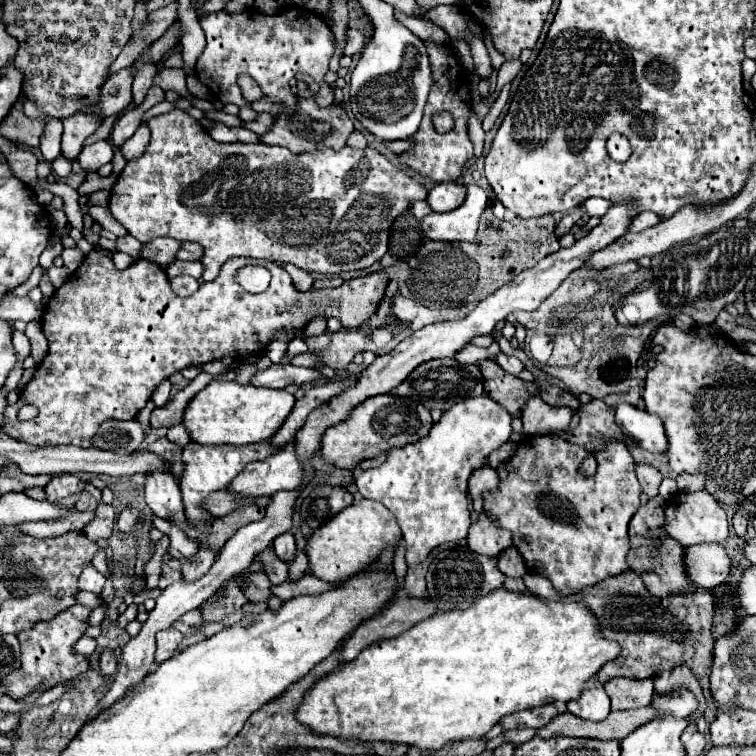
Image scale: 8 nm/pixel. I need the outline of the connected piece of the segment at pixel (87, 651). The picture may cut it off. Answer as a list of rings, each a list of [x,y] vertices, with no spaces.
[[[82,636],[82,638],[76,642],[74,650],[80,652],[80,654],[84,654],[84,656],[90,656],[90,654],[96,650],[96,640],[90,638],[90,636]]]

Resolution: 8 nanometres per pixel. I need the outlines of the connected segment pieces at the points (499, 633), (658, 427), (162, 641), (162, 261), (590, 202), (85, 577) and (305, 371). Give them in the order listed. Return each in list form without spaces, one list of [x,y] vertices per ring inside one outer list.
[[[502,588],[502,590],[494,590],[492,594],[486,594],[484,598],[474,602],[468,610],[452,610],[452,612],[436,614],[396,638],[380,640],[380,642],[372,644],[370,648],[362,650],[356,660],[340,664],[336,670],[328,672],[324,678],[320,678],[320,682],[316,682],[312,686],[312,690],[308,690],[308,694],[304,694],[300,706],[296,708],[296,720],[302,722],[304,726],[308,726],[316,736],[334,736],[334,738],[348,740],[348,742],[394,742],[394,744],[408,744],[408,746],[416,746],[420,750],[436,752],[444,744],[454,742],[454,740],[484,738],[486,732],[508,714],[514,714],[514,712],[520,712],[526,708],[544,706],[550,702],[570,702],[572,698],[578,698],[580,690],[596,674],[596,670],[600,670],[600,666],[604,666],[606,662],[616,658],[618,652],[620,652],[620,646],[616,646],[616,642],[604,640],[600,636],[594,614],[582,602],[578,602],[578,600],[562,600],[562,602],[548,600],[546,602],[544,598],[536,598],[532,594],[516,594],[516,592],[508,592]]]
[[[618,404],[616,422],[624,434],[634,438],[644,450],[650,450],[654,454],[664,454],[668,450],[668,440],[660,416],[648,414],[646,410],[640,410],[632,404]]]
[[[174,628],[158,632],[156,634],[156,656],[154,656],[154,660],[160,664],[160,662],[172,658],[176,654],[178,644],[182,642],[182,638],[184,636],[178,630],[174,630]]]
[[[154,238],[152,242],[142,244],[140,256],[166,268],[168,264],[174,262],[174,252],[178,250],[178,246],[180,246],[180,242],[176,242],[172,238]]]
[[[588,198],[584,202],[584,208],[588,210],[588,216],[602,216],[610,208],[610,202],[604,198]]]
[[[90,564],[90,566],[84,568],[78,586],[80,586],[80,590],[90,590],[90,592],[94,592],[94,594],[100,594],[102,588],[104,588],[104,582],[106,582],[106,576],[100,574],[100,572]]]
[[[272,364],[266,370],[258,370],[252,378],[252,386],[264,386],[264,388],[286,388],[290,384],[308,384],[312,380],[320,378],[320,372],[314,368],[298,368],[292,364]]]

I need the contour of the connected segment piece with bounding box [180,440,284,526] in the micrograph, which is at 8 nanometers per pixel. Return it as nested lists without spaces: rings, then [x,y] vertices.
[[[270,440],[264,442],[256,442],[256,444],[246,444],[246,446],[230,446],[230,444],[222,444],[222,446],[202,446],[196,442],[190,442],[188,446],[184,446],[182,452],[182,464],[184,464],[184,474],[180,478],[180,488],[182,488],[182,496],[184,496],[184,508],[186,508],[186,518],[190,520],[192,526],[204,526],[210,520],[210,514],[202,508],[202,500],[216,490],[224,490],[242,470],[246,464],[254,462],[254,460],[264,460],[276,452],[282,452],[284,448],[272,446]]]

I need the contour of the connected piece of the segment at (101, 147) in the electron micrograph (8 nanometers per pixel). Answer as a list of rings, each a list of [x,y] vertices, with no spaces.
[[[96,142],[92,146],[84,146],[78,162],[84,172],[98,172],[100,166],[108,164],[112,160],[112,146],[108,142]]]

